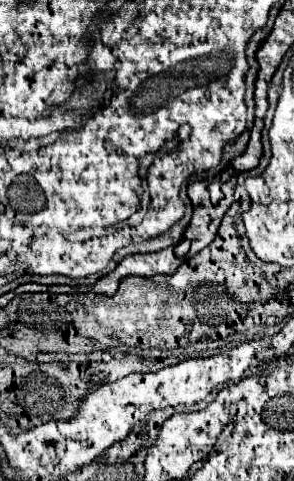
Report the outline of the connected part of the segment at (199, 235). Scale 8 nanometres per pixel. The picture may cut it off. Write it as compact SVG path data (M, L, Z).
M191 181L187 187L187 195L193 205L193 217L189 227L183 233L183 239L191 243L189 251L193 251L195 255L203 249L201 243L209 245L215 239L219 223L225 211L229 209L229 205L233 203L233 181L223 185L223 199L219 203L209 201L207 181Z

